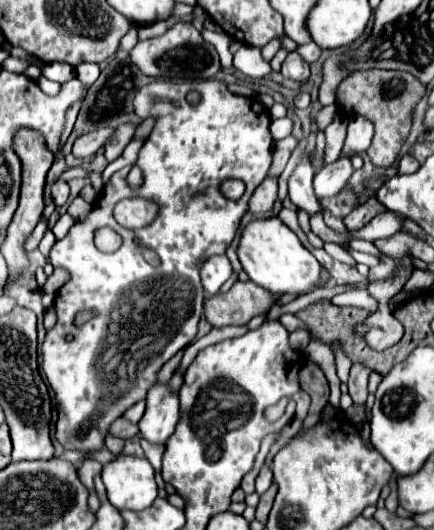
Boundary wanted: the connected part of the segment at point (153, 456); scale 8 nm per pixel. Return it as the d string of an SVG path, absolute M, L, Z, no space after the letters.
M141 440L141 448L145 450L145 458L151 462L155 470L161 470L161 456L163 456L163 444L153 444L149 440Z

